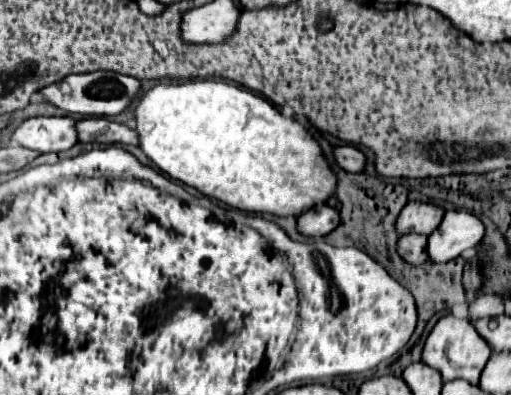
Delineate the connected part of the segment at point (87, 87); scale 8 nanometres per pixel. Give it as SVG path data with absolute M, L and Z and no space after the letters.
M89 72L89 74L71 74L65 80L51 84L41 90L47 102L75 114L83 116L117 116L125 112L141 90L141 80L117 72Z

